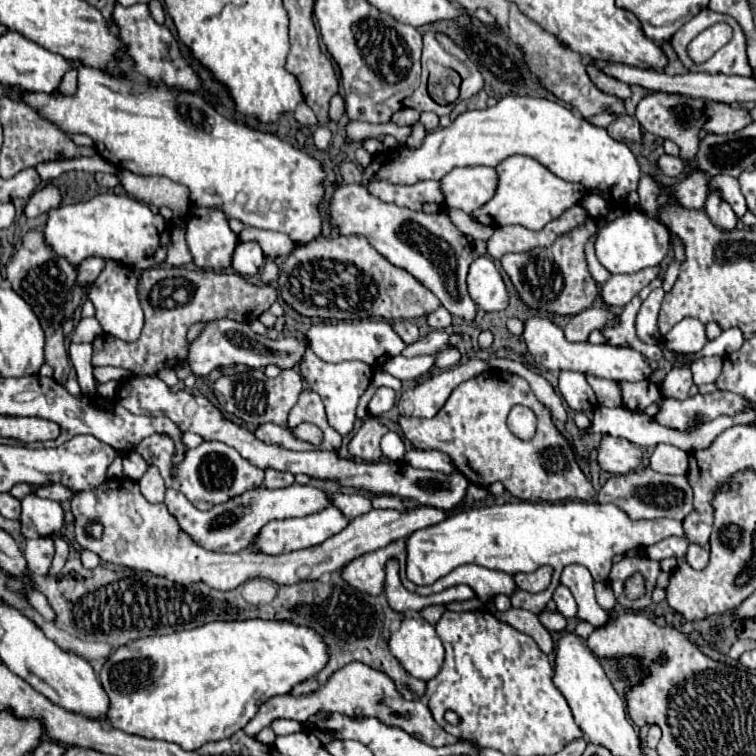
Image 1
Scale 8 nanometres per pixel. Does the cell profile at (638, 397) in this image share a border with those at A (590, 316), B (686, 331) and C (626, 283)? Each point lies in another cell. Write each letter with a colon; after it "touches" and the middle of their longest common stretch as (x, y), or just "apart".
A: apart
B: apart
C: apart

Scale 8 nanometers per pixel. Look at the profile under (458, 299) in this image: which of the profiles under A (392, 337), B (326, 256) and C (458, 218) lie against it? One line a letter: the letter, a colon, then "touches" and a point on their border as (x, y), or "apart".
A: apart
B: touches (393, 263)
C: touches (456, 225)

